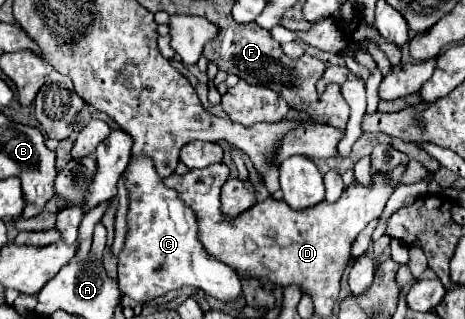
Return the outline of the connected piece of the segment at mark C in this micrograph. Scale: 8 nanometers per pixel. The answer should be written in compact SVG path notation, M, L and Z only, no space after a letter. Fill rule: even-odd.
M131 156L125 170L125 188L129 196L127 236L117 256L117 276L123 296L149 302L181 286L195 286L223 302L231 302L241 294L237 272L203 248L197 238L197 218L193 210L173 188L163 184L151 156Z

